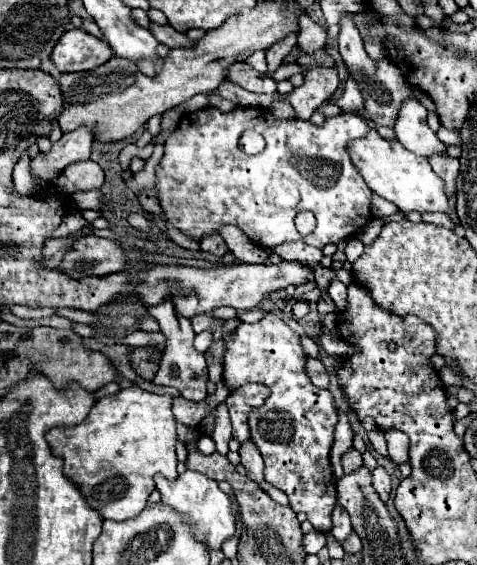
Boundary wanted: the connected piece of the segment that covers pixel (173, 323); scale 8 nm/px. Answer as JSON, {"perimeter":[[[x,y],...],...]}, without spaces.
{"perimeter":[[[166,299],[166,303],[160,303],[158,307],[148,307],[148,313],[160,323],[160,329],[166,335],[166,347],[164,347],[164,355],[160,359],[160,369],[154,377],[154,383],[174,387],[174,389],[178,389],[178,393],[184,399],[190,399],[190,401],[206,399],[208,367],[206,367],[204,355],[198,353],[192,345],[194,343],[194,331],[190,327],[190,321],[174,311],[172,299]]]}

